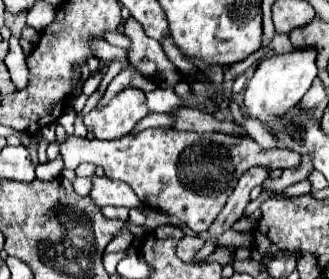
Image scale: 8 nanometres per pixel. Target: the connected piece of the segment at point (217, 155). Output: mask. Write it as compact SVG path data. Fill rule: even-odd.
M145 129L131 137L125 135L113 141L85 139L69 135L59 143L59 153L67 169L75 169L79 163L93 163L105 169L105 177L125 181L131 185L141 203L149 203L165 213L179 215L179 219L193 229L203 233L215 221L225 207L229 193L235 189L239 177L255 167L265 165L269 169L295 169L301 165L301 155L289 149L263 149L249 135L227 135L227 133L181 133L163 129ZM179 155L181 155L181 181L179 181Z

